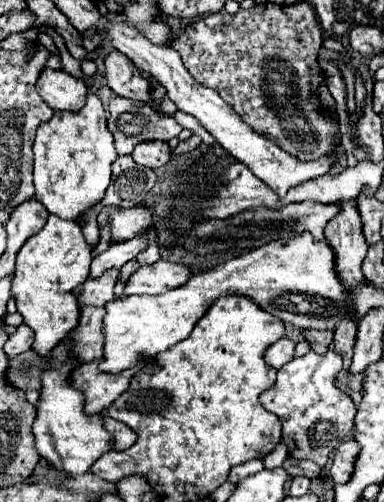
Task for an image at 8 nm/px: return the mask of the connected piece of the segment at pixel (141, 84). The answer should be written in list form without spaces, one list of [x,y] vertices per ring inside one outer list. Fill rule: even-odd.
[[[111,50],[105,56],[105,76],[107,76],[109,88],[117,96],[125,96],[131,100],[143,100],[159,112],[159,106],[149,100],[149,90],[153,84],[145,76],[141,76],[135,64],[119,50]]]

